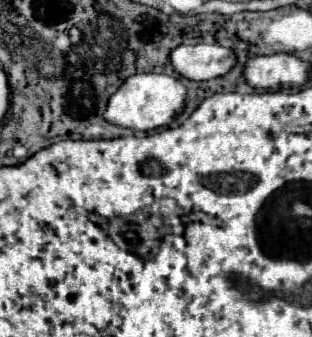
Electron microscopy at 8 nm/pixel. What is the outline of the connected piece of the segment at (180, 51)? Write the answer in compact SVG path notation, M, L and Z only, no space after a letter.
M178 45L170 51L174 71L190 81L208 81L236 65L234 51L220 45Z

